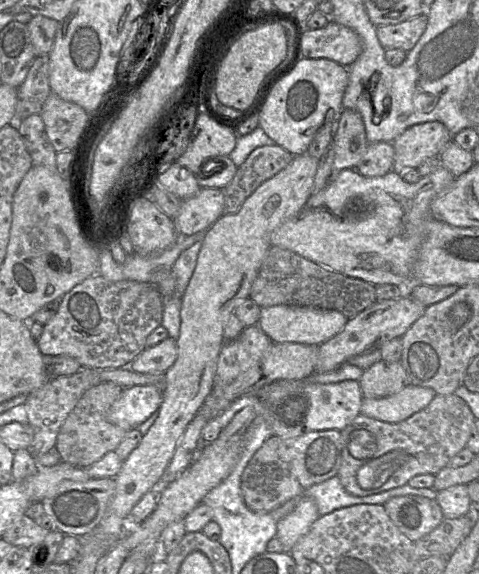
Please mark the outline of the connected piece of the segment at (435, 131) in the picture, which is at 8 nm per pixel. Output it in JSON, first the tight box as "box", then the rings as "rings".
{"box":[392,121,452,175],"rings":[[[438,121],[409,127],[392,142],[392,171],[401,175],[406,169],[417,169],[427,159],[439,156],[452,139],[446,126]]]}

